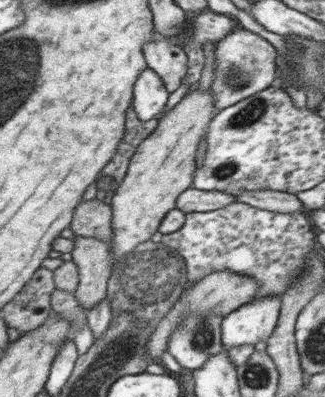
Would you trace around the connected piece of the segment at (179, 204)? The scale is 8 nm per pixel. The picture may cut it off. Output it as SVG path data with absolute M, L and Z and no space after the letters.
M185 189L176 200L176 208L184 214L191 212L213 211L236 201L234 195L220 191Z

